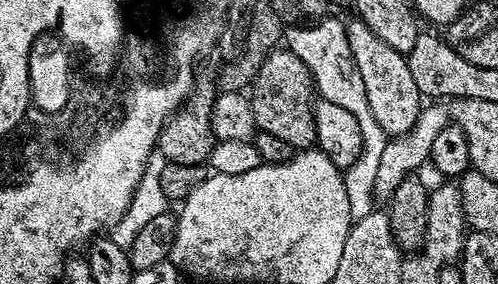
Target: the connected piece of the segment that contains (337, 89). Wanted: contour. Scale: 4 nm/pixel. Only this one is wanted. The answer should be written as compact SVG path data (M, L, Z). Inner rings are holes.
M321 18L307 26L289 27L286 47L295 56L302 58L312 75L315 91L323 99L334 102L334 106L342 106L342 110L350 110L350 114L358 118L358 126L362 130L362 150L356 161L349 168L343 169L346 199L350 202L350 218L355 222L374 211L374 178L378 175L378 161L382 159L382 150L388 145L389 137L371 113L363 80L352 60L345 21L328 19Z

